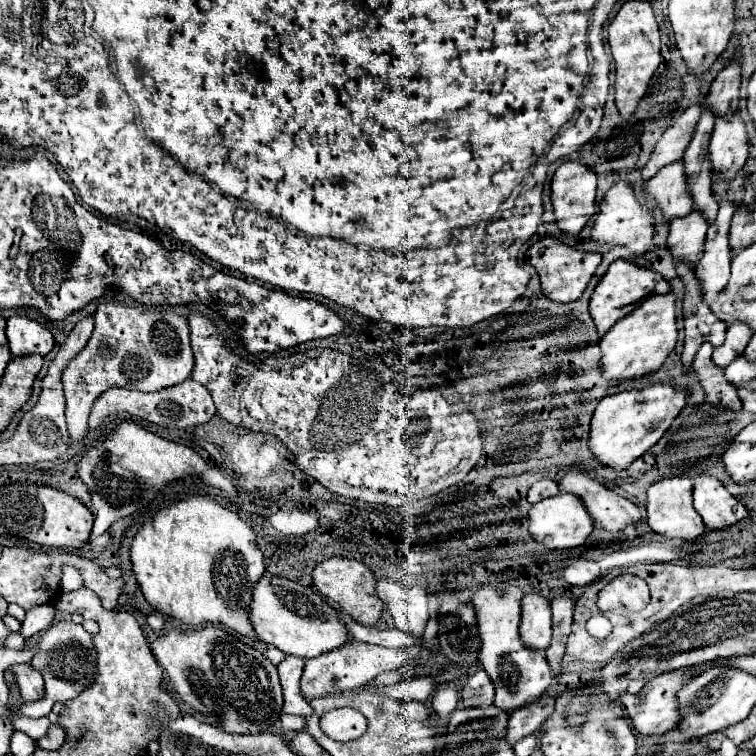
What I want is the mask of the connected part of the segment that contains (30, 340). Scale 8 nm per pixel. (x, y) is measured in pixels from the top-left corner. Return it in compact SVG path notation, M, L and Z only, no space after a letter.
M15 315L7 321L7 339L13 357L25 355L45 357L55 345L53 335L43 325L21 315Z

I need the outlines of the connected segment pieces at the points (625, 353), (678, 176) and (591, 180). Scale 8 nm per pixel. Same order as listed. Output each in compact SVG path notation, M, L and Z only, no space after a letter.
M651 295L631 315L619 319L611 331L599 341L601 347L601 371L607 381L641 379L661 369L669 353L677 343L677 319L675 319L675 295Z
M683 161L673 163L671 167L663 167L659 175L645 183L643 191L657 201L665 221L693 211L691 197L687 195L687 179L683 179Z
M575 161L561 163L551 181L551 203L553 203L555 223L563 233L567 233L569 237L579 235L589 217L595 213L595 193L597 193L597 175L589 167Z

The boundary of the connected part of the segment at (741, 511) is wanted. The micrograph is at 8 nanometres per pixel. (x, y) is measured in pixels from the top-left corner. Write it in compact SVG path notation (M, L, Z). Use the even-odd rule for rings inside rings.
M695 477L693 501L709 531L727 529L749 515L743 503L729 495L715 477Z

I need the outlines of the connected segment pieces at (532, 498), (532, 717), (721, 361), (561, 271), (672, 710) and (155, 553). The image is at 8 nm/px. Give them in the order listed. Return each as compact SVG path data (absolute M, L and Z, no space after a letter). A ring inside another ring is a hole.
M537 481L531 489L529 489L529 495L527 495L527 501L529 503L539 503L547 497L553 497L557 495L557 485L553 481Z
M543 695L543 699L531 703L531 707L521 707L519 711L511 713L507 723L507 743L515 745L519 739L537 733L543 721L551 715L553 707L555 707L555 699Z
M735 323L727 329L727 339L721 347L717 347L713 351L713 363L721 369L727 367L727 363L731 363L733 359L737 359L739 355L743 355L749 339L751 339L753 331L745 325L745 323Z
M545 237L529 247L525 261L527 261L527 265L535 267L537 275L541 279L541 291L547 299L551 299L555 303L573 303L583 295L587 283L595 275L595 269L601 263L601 255L599 253L583 253L573 247L561 245L553 237Z
M679 669L679 671L669 671L669 673L653 677L637 695L625 693L621 699L621 705L625 707L625 713L631 719L633 729L641 735L663 735L663 733L671 731L679 721L679 709L675 703L675 693L687 681L689 681L687 669Z
M191 495L161 509L131 543L131 563L147 603L185 625L219 623L259 641L249 619L251 593L265 573L253 529L205 495Z

